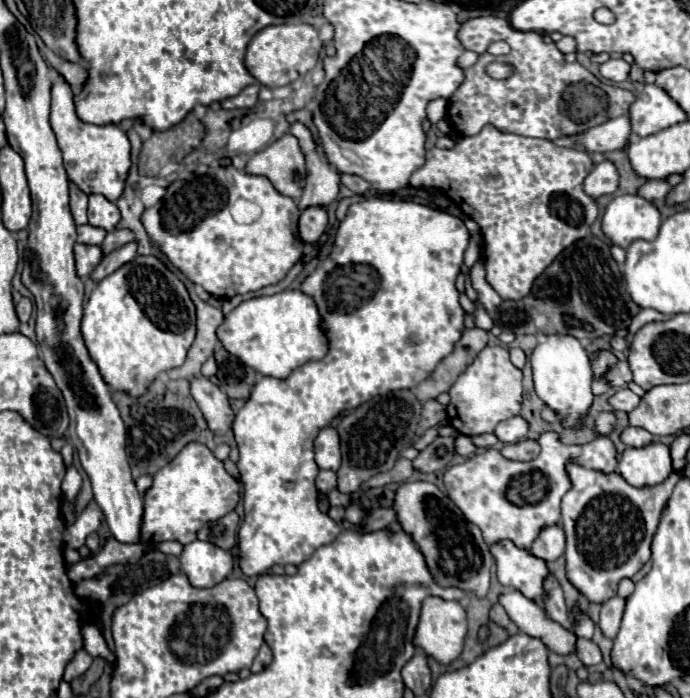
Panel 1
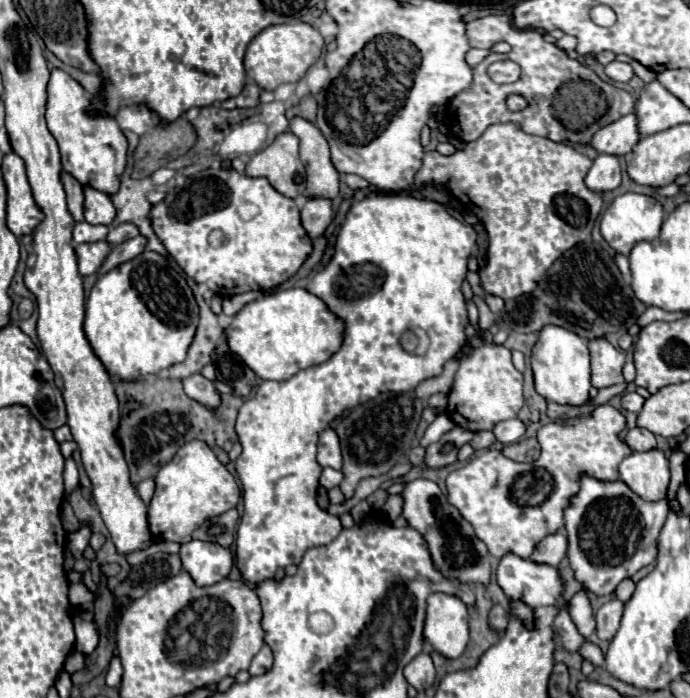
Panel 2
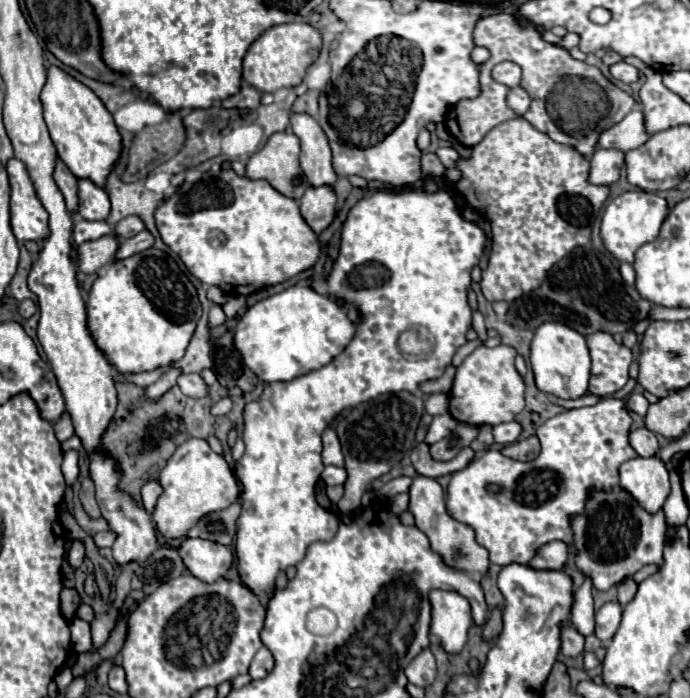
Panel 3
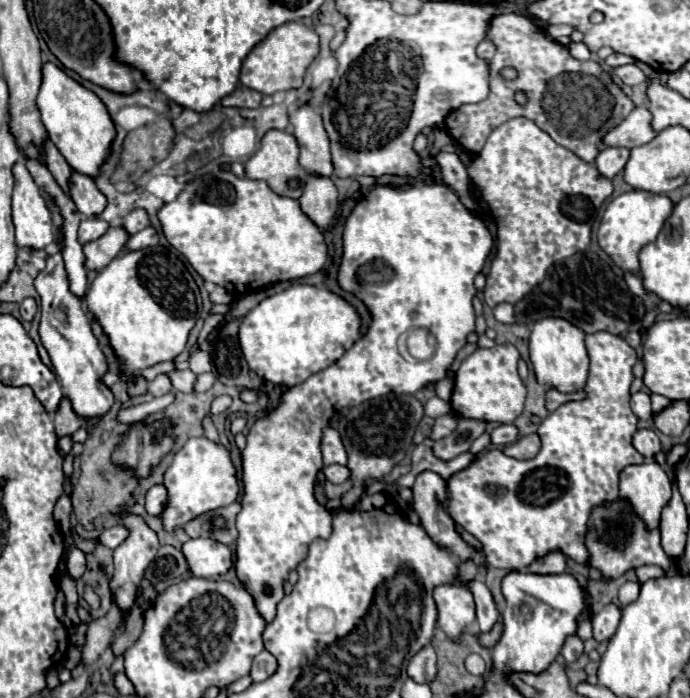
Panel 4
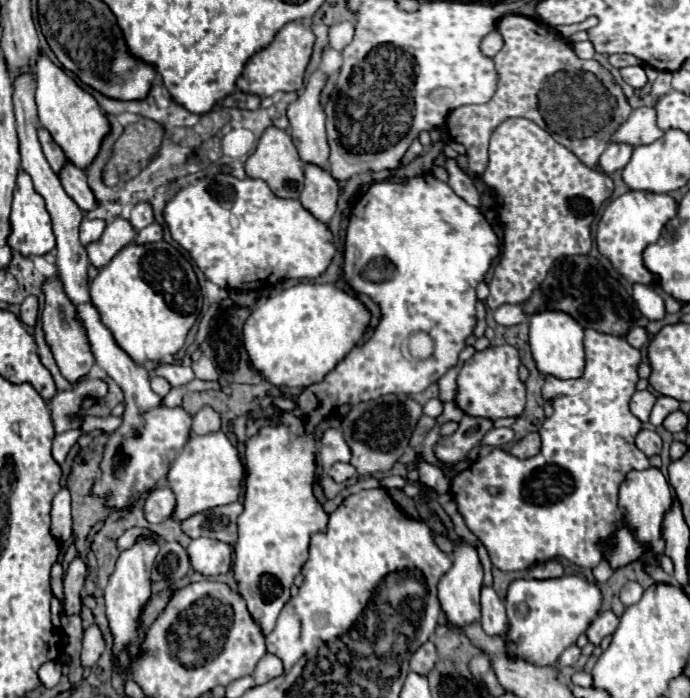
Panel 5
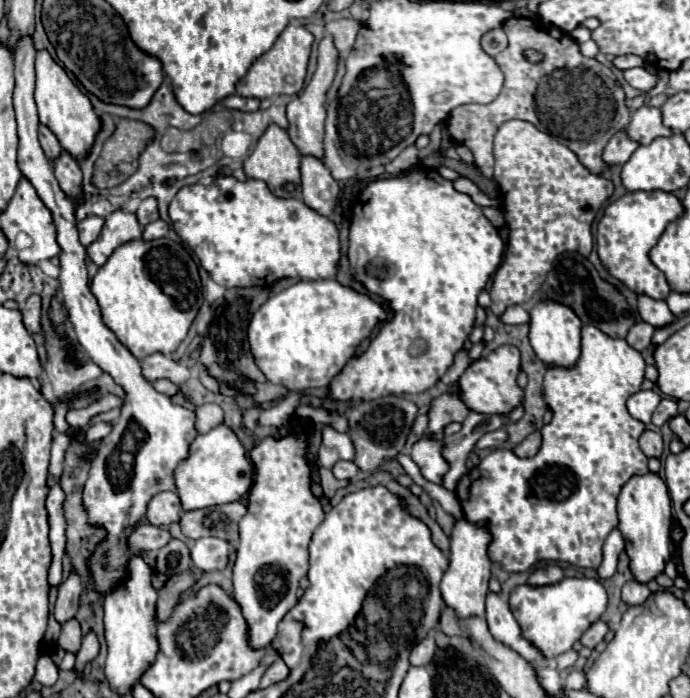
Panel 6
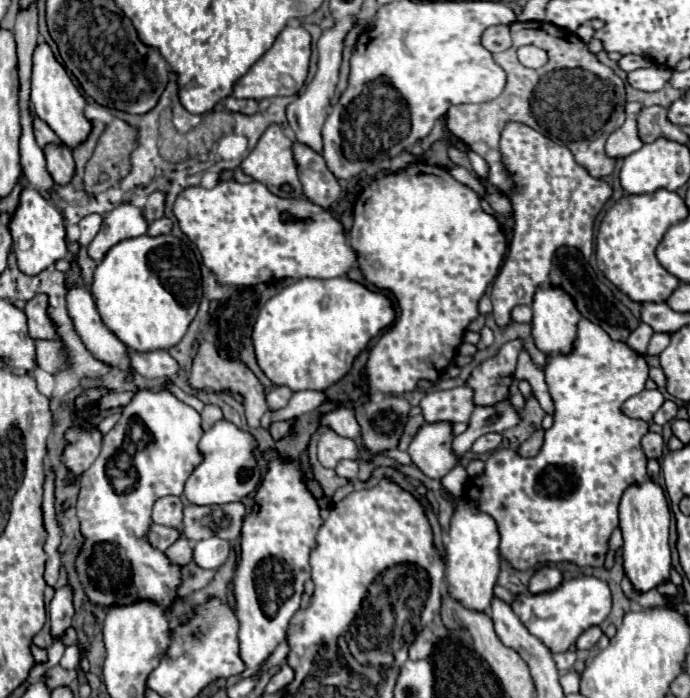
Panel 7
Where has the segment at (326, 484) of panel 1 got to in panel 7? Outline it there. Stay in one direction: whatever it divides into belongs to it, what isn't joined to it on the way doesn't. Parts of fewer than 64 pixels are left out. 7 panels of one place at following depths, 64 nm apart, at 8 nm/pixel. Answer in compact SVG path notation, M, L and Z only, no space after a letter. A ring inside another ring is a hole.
M342 460L338 466L336 466L336 474L342 476L342 478L354 478L358 474L358 460Z

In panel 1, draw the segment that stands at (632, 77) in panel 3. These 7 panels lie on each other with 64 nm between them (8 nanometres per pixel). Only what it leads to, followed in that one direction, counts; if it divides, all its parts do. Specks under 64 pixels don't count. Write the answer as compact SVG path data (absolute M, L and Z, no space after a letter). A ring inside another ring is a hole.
M610 58L608 62L604 62L604 64L600 66L600 74L602 74L604 78L612 80L612 82L624 82L624 80L628 80L630 64L624 62L622 58L618 58L618 60Z

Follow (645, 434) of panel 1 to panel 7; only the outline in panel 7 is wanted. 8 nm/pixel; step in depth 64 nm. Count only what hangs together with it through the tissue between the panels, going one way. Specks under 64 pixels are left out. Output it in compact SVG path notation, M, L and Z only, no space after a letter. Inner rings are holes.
M648 432L644 438L642 438L642 450L646 454L646 458L656 458L660 460L662 456L662 450L664 450L664 440L660 434L654 434L654 432Z

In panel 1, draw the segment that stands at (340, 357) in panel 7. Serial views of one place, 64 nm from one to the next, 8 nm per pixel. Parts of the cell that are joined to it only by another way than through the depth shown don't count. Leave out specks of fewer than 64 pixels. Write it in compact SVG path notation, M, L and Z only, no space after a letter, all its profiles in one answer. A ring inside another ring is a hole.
M284 290L274 296L260 296L234 308L218 328L224 348L262 376L288 378L298 366L320 360L328 352L328 340L322 330L322 316L316 302L300 290Z

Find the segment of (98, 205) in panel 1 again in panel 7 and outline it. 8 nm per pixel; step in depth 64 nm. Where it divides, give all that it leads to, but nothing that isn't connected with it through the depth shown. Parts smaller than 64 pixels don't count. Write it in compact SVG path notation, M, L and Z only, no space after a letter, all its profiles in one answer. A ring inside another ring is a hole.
M62 142L46 144L44 158L46 158L46 168L54 182L58 182L58 184L70 182L70 178L74 176L74 160L72 160L72 152L66 144L62 144Z

